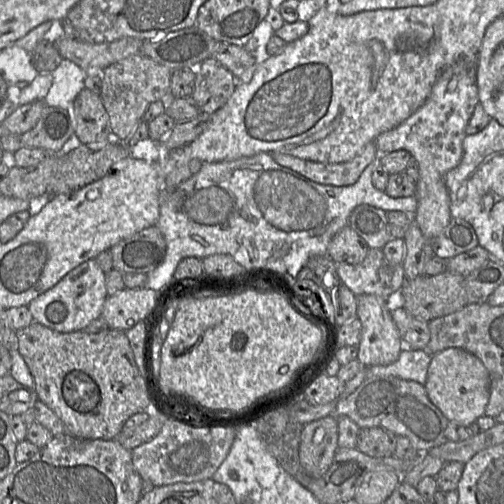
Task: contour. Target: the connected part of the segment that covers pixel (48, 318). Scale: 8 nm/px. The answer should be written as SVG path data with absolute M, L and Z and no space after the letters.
M95 258L80 264L54 287L28 304L34 320L59 332L83 330L93 320L101 317L103 305L108 297L105 276Z

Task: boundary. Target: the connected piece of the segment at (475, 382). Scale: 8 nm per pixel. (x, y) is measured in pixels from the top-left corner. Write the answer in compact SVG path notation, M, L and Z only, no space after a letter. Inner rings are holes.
M446 348L431 357L425 390L449 422L470 425L485 415L490 398L490 375L481 360L461 348Z

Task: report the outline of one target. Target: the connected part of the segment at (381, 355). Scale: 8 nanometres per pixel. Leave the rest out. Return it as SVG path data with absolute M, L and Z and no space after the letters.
M372 294L357 296L357 318L362 325L357 358L364 367L395 362L404 343L387 300Z

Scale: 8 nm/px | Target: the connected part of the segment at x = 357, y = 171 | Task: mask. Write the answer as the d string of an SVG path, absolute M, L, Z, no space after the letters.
M374 141L367 143L352 160L338 164L314 162L283 153L271 154L281 166L288 167L313 182L333 186L353 185L364 169L380 156Z

